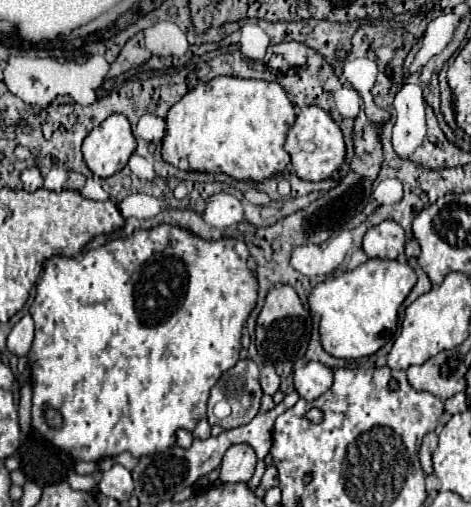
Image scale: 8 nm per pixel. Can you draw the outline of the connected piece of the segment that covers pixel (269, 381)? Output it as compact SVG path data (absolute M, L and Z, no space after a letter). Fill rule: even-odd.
M271 366L261 368L261 388L269 396L273 396L279 390L279 376L277 376L275 368L271 368Z

